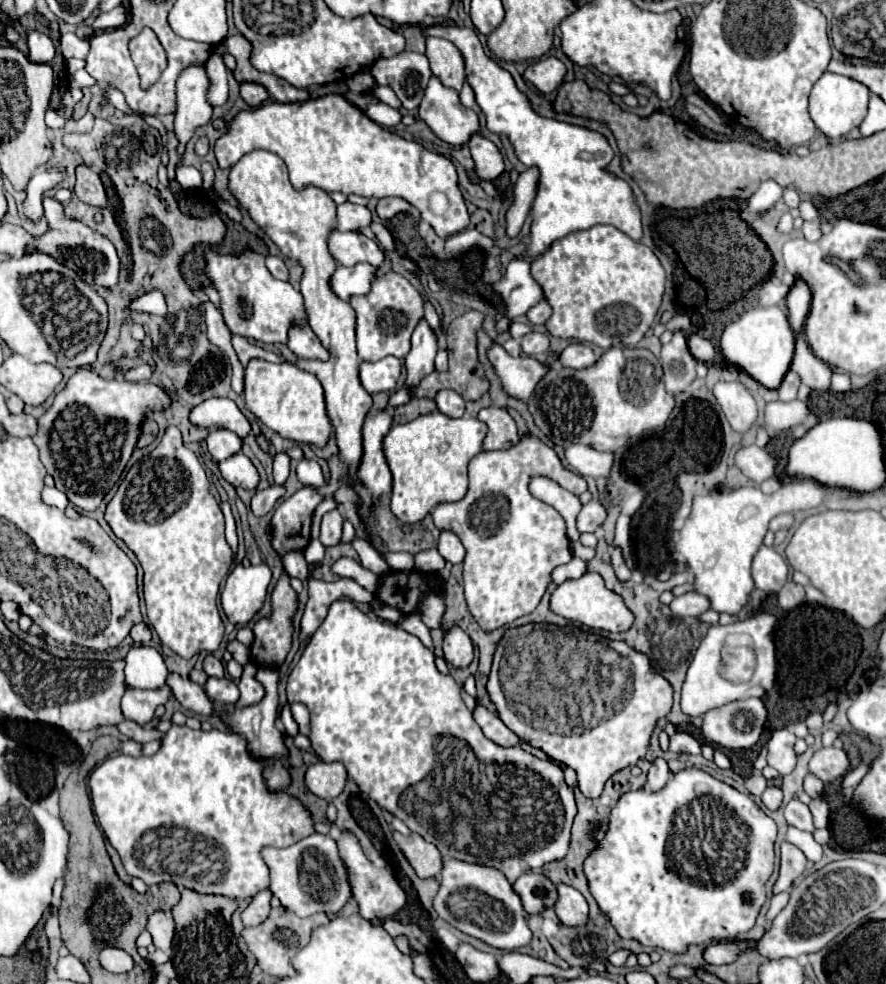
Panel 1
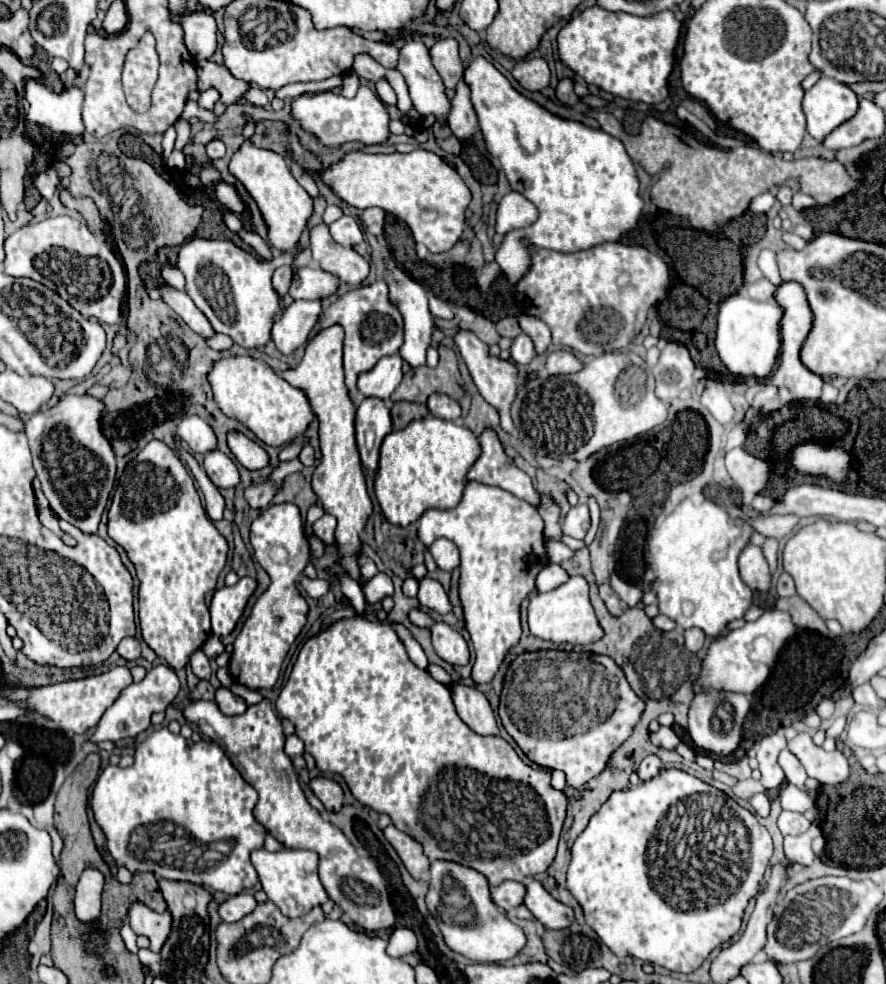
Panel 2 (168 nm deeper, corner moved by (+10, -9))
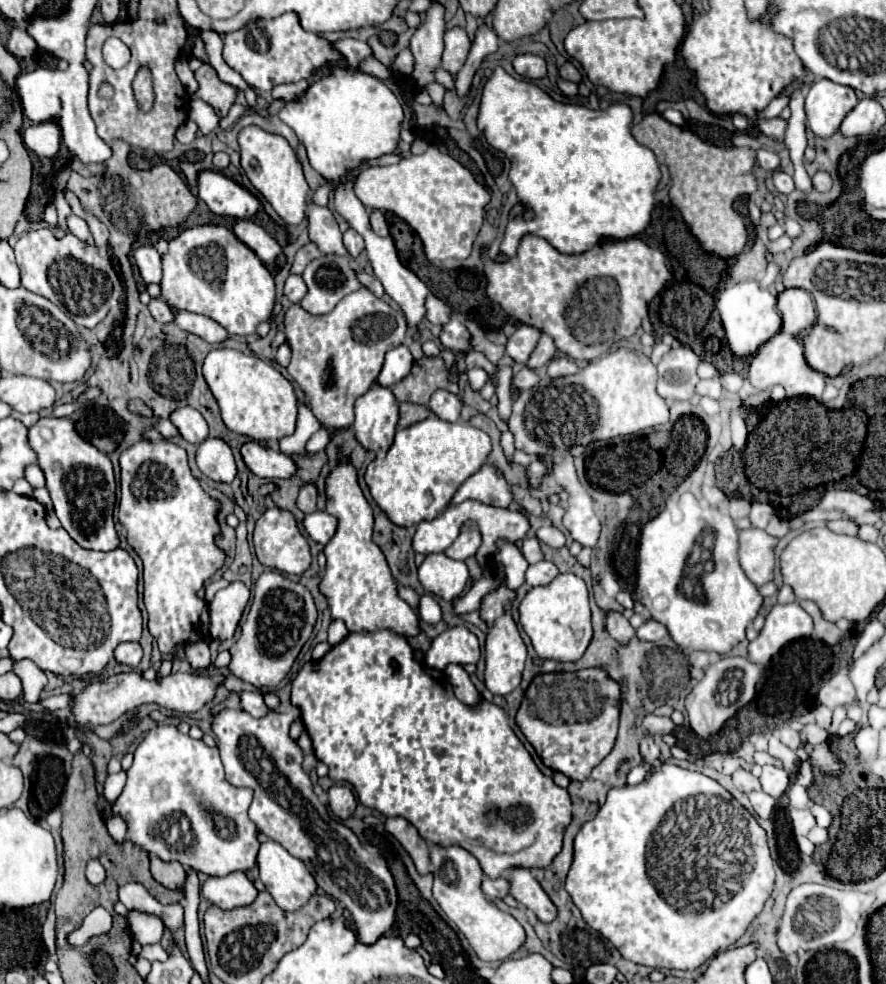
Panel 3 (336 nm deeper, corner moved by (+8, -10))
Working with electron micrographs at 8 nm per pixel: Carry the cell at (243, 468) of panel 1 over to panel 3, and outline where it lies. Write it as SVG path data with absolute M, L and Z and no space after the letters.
M207 438L197 448L199 470L215 482L231 484L237 476L237 466L231 448L219 438Z

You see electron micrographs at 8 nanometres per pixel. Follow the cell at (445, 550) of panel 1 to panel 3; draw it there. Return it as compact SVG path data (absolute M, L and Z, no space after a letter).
M467 522L459 534L459 538L445 550L445 556L453 558L453 560L465 560L469 556L473 556L477 552L481 544L481 536L475 528L473 522Z

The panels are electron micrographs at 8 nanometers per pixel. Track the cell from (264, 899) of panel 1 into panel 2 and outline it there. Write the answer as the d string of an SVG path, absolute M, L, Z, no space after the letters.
M237 893L237 895L231 895L227 901L223 901L217 907L217 913L223 921L239 921L247 913L251 913L255 909L255 905L257 905L257 901L251 893Z

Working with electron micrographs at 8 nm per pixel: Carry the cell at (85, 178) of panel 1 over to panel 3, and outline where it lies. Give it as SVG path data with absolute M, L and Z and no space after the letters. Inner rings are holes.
M65 190L65 196L63 191L56 192L54 204L58 212L58 222L55 228L61 228L65 232L65 236L55 238L53 228L45 226L45 228L31 230L17 240L15 256L17 256L17 266L21 270L21 286L35 294L49 298L53 304L57 304L61 310L65 310L77 322L77 326L93 328L125 296L123 284L121 284L111 260L105 256L109 250L107 248L109 230L97 216L93 216L79 204L79 198L71 190ZM71 210L87 222L97 246L91 240L79 240L75 234L71 234L71 230L67 228L67 216L71 214Z

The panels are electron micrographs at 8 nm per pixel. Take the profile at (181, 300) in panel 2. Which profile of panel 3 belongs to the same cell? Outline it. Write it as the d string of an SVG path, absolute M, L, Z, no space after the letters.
M139 246L135 252L135 262L141 270L141 276L147 284L155 282L155 284L161 284L161 256L157 254L157 250L153 246Z

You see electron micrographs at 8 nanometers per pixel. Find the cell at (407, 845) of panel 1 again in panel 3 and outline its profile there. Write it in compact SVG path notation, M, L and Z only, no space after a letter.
M387 818L385 820L385 830L395 836L401 846L409 852L415 868L419 874L427 874L429 872L429 846L425 844L425 840L419 836L419 832L415 830L413 824L409 824L405 818Z

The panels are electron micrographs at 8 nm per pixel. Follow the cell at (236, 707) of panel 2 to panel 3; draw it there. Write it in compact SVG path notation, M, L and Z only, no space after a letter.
M239 692L239 702L241 702L241 710L245 710L247 714L261 718L267 714L267 706L263 702L263 696L257 692Z

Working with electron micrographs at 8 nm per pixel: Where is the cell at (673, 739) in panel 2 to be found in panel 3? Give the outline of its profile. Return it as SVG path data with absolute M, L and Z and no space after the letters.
M649 714L645 716L643 720L643 728L647 734L653 734L653 736L663 736L663 734L671 734L675 724L669 720L669 718L661 718L661 716L655 716L655 714Z

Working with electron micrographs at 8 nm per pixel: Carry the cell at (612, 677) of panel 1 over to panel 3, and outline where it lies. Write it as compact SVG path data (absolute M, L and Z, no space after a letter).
M601 668L577 672L537 674L515 714L515 724L531 742L543 764L583 782L591 770L613 750L621 714L621 686Z

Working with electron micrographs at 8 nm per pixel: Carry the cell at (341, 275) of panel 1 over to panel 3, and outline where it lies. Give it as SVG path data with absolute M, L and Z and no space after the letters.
M289 276L285 282L285 296L291 302L299 302L305 294L307 294L307 286L305 286L303 278L301 276Z

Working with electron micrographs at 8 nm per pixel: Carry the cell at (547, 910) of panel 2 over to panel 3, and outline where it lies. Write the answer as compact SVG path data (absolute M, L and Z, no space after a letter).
M513 868L511 876L511 896L525 908L533 910L541 922L553 922L553 918L557 918L557 906L553 906L551 898L531 872L527 868Z

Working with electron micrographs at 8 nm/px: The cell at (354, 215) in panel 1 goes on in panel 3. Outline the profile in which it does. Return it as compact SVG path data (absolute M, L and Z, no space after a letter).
M347 228L347 230L343 232L343 244L345 244L347 252L349 252L353 258L359 256L359 252L363 250L363 238L361 238L353 228Z

